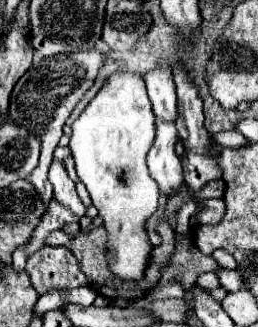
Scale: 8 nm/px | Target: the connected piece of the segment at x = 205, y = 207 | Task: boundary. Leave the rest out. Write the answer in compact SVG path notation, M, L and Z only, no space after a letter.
M207 199L201 205L201 211L197 215L199 223L217 223L225 213L225 203L221 199Z

